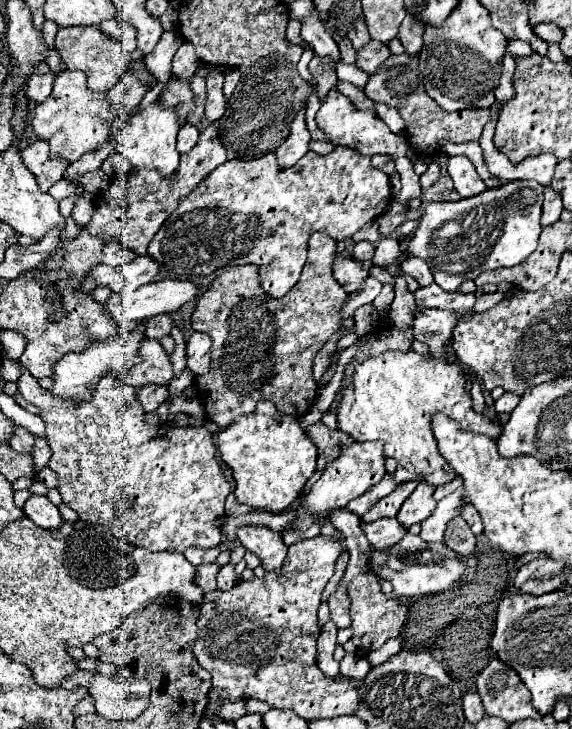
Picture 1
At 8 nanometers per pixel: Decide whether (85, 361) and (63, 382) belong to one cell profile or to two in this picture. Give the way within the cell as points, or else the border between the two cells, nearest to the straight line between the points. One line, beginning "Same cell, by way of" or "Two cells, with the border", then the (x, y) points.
Same cell, by way of (79, 378)

